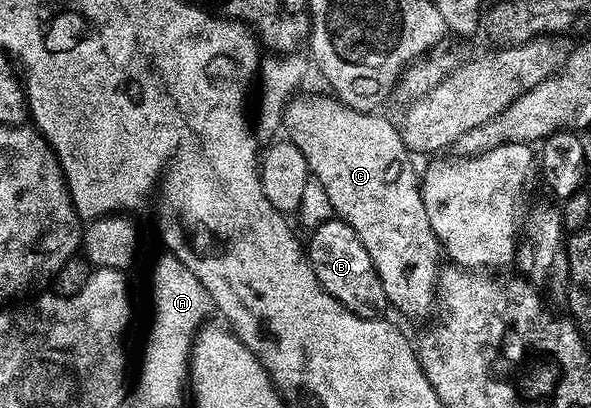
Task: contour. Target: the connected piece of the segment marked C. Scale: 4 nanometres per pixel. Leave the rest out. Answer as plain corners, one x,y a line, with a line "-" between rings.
336,96
299,97
291,97
284,108
283,130
285,128
289,133
286,134
288,141
303,152
312,181
323,184
334,215
355,228
355,236
363,240
363,248
367,248
371,264
375,264
375,272
379,272
386,303
409,318
428,319
435,310
437,278
443,269
443,247
437,238
435,223
427,216
421,195
423,186
417,183
414,159
401,139
400,129
394,123
392,126
387,119
380,118
380,113
362,112
344,106

